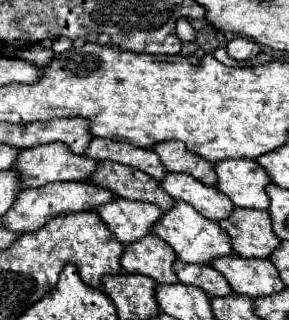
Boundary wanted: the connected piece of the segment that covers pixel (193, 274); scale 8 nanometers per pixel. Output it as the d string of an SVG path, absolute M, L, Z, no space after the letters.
M177 259L173 263L173 269L175 269L175 275L179 277L181 283L195 285L195 287L203 289L209 297L231 295L231 287L225 281L225 277L221 277L221 273L215 271L211 265L205 265L205 263L189 265L189 263L183 263L181 259Z

